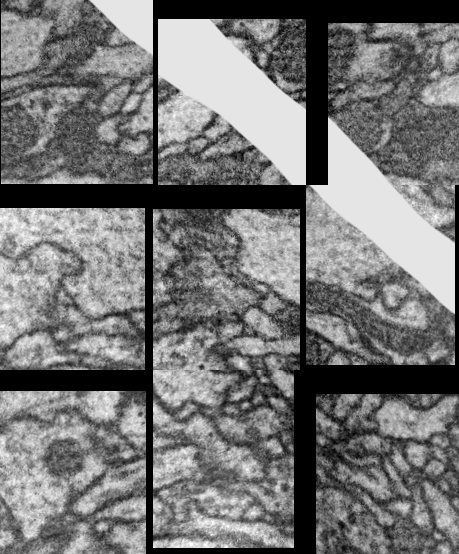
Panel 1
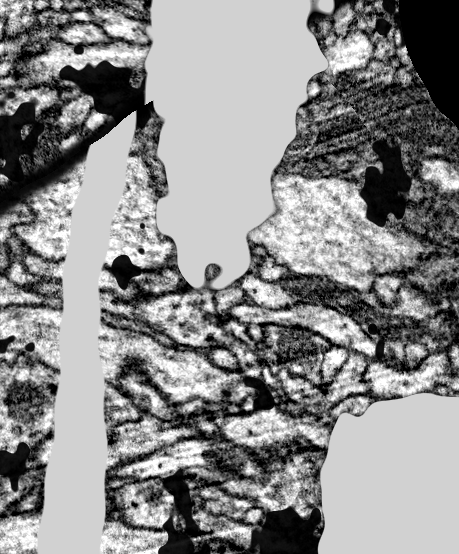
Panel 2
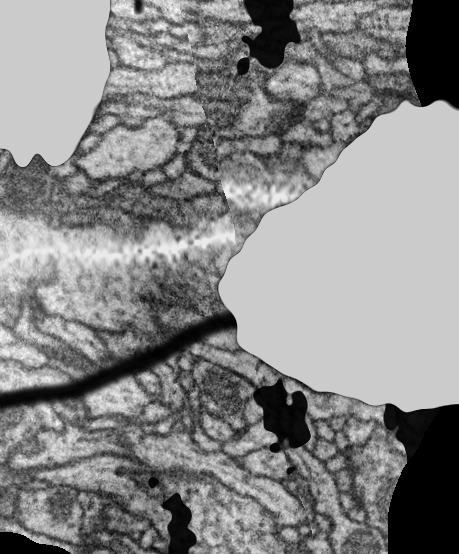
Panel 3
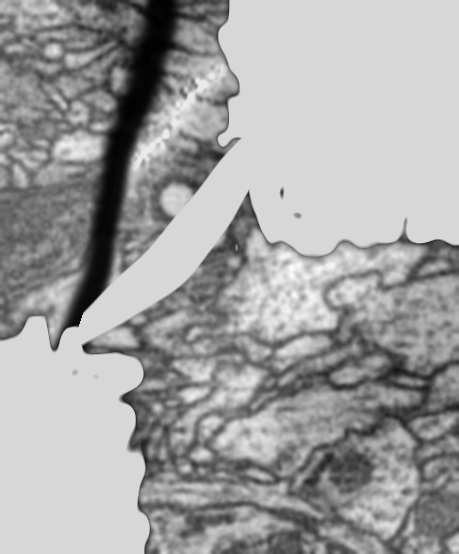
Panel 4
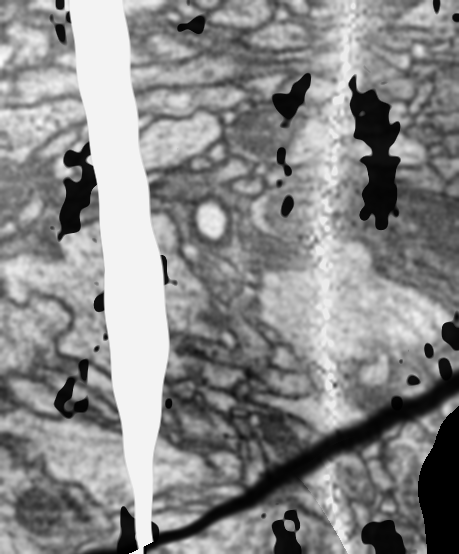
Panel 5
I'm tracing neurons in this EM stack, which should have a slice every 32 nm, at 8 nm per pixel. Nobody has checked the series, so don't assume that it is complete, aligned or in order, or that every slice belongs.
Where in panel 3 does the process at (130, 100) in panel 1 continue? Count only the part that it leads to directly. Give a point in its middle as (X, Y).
(85, 146)

